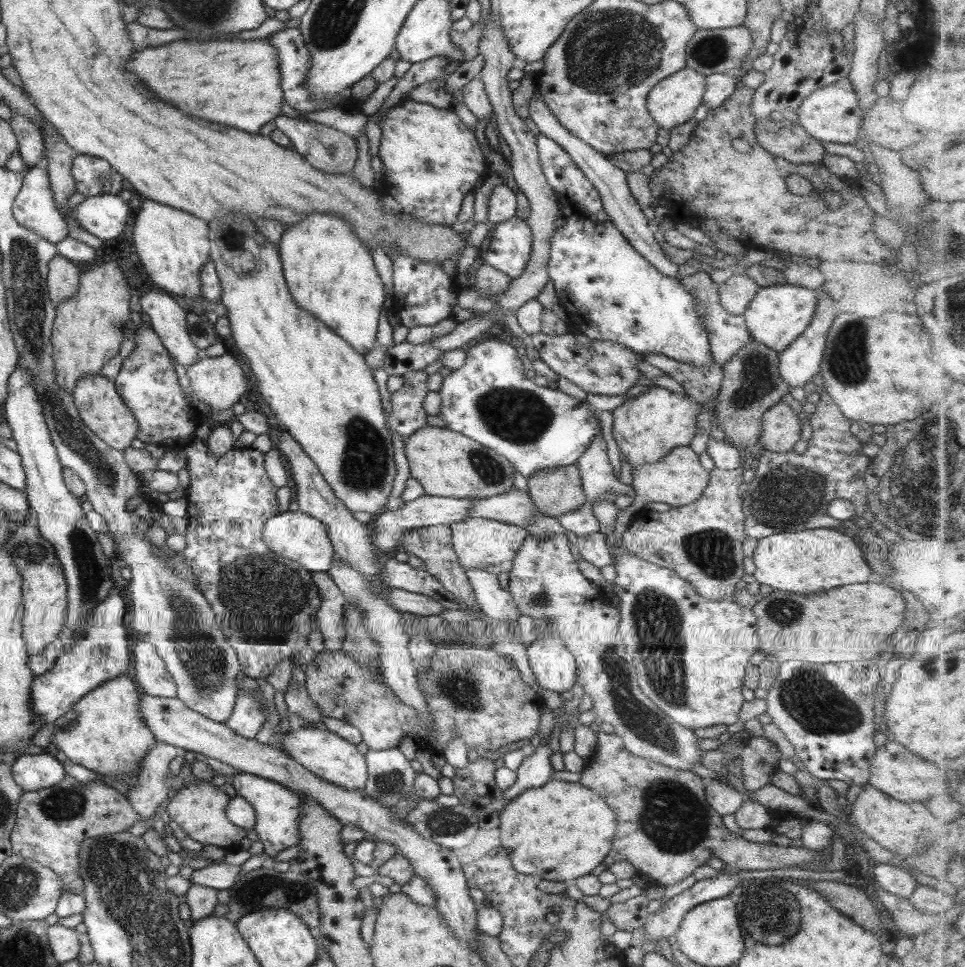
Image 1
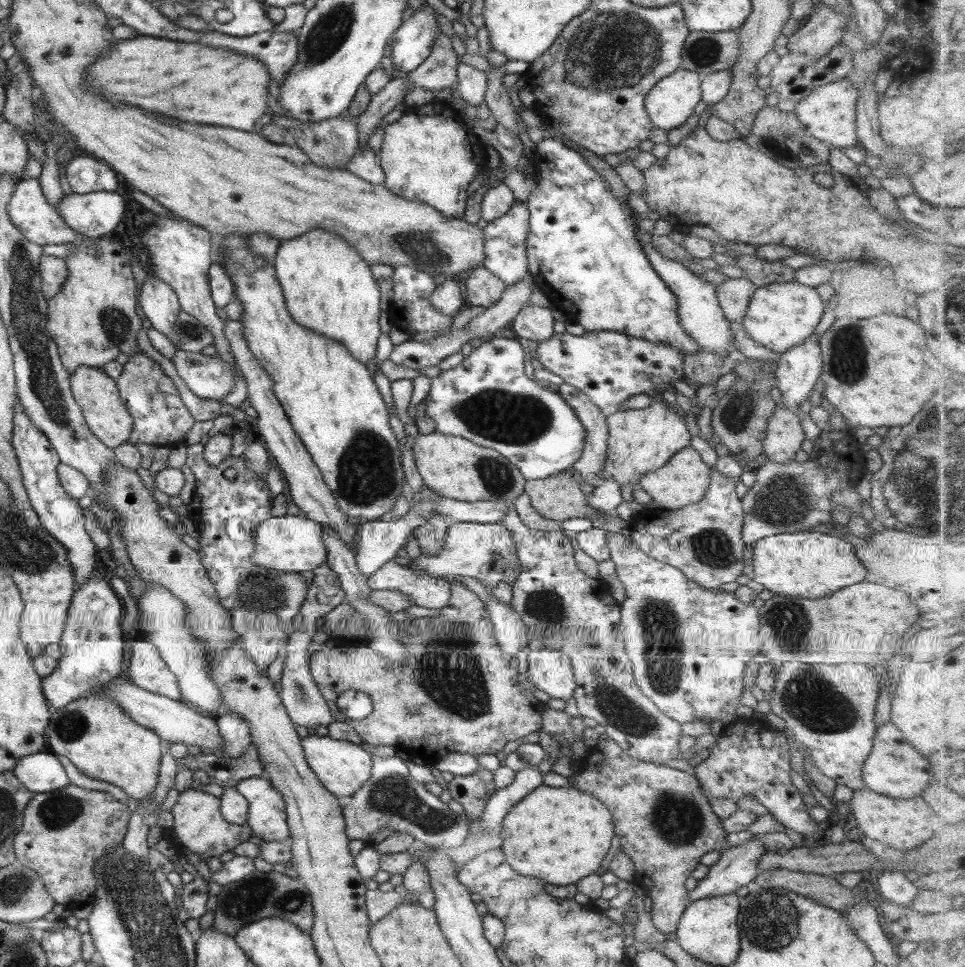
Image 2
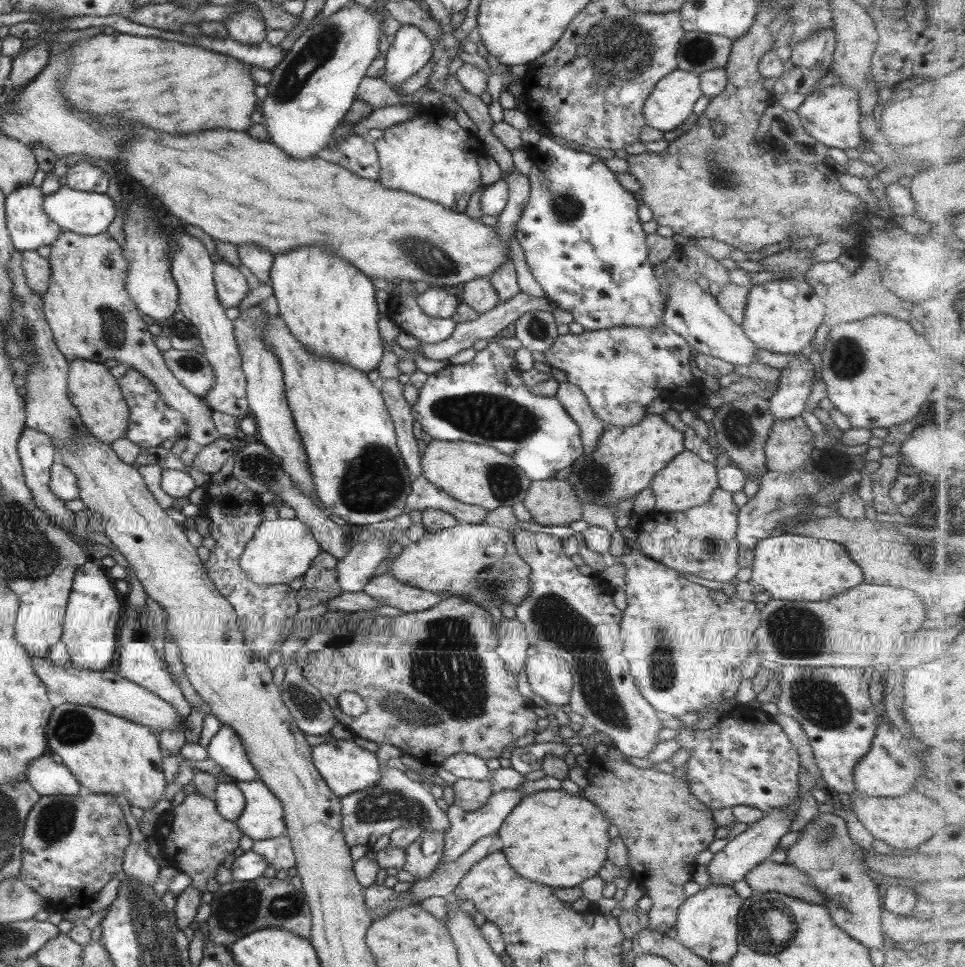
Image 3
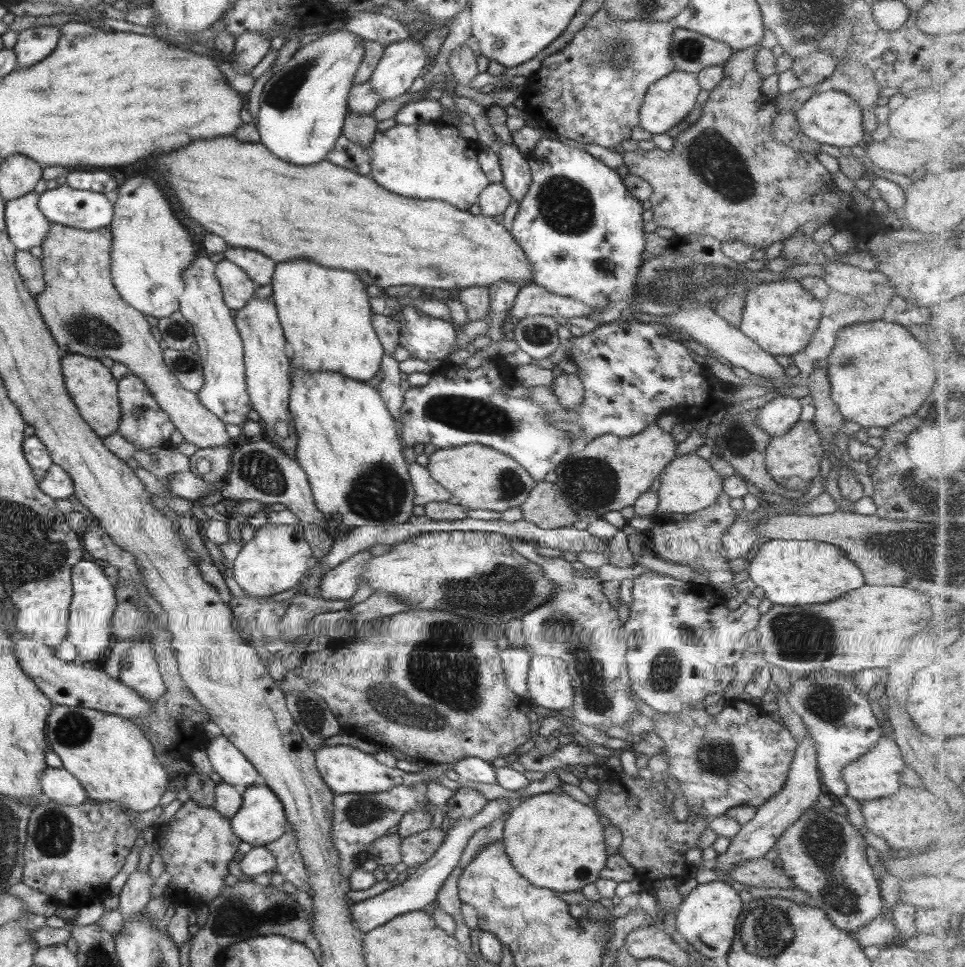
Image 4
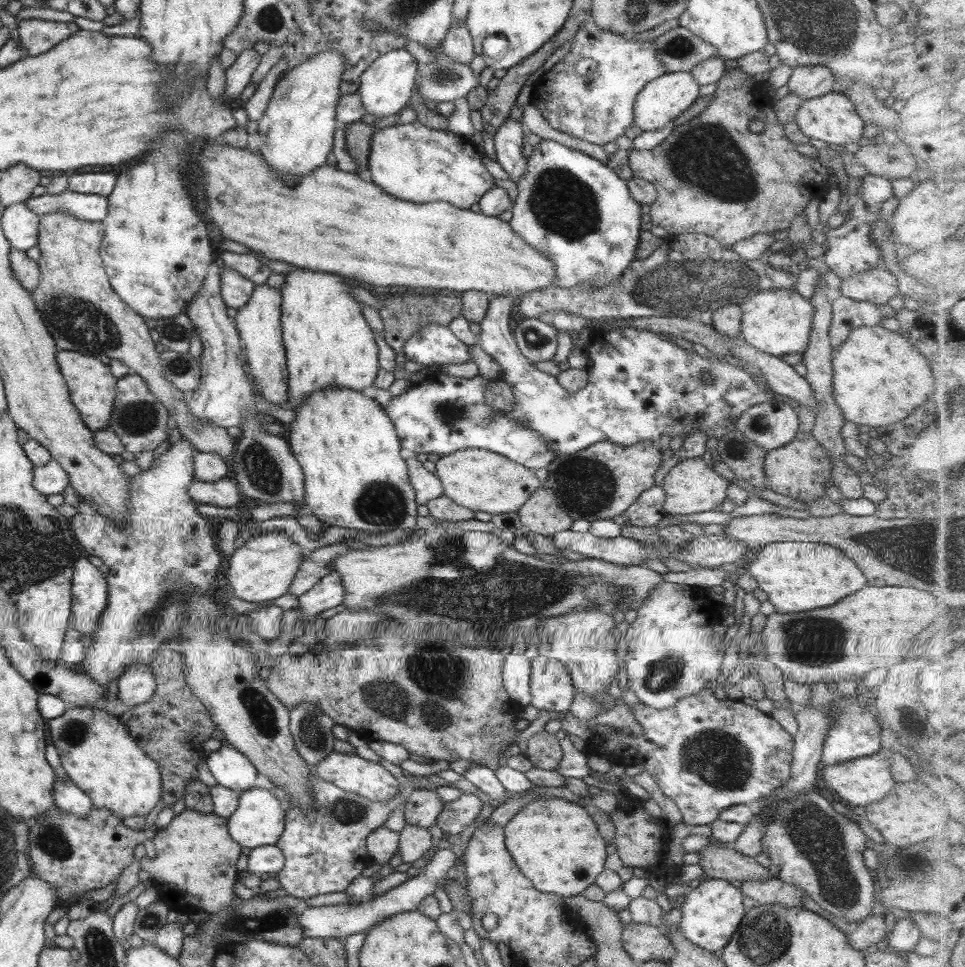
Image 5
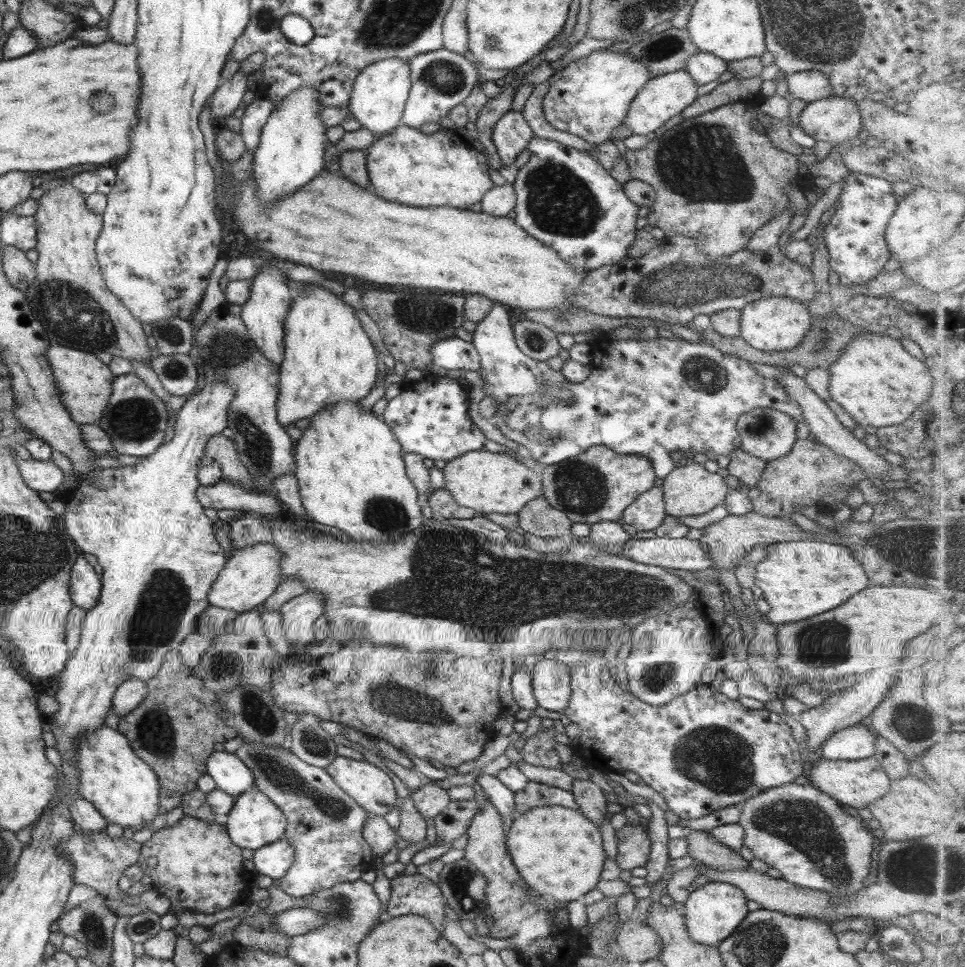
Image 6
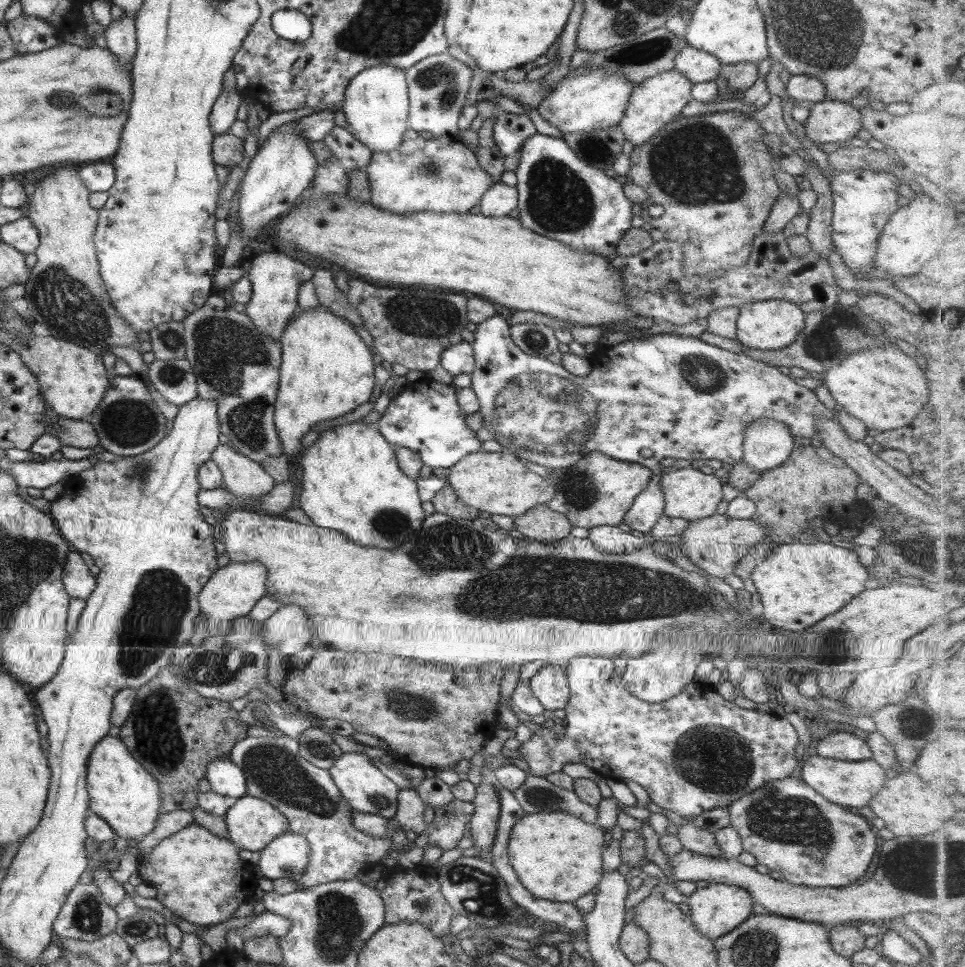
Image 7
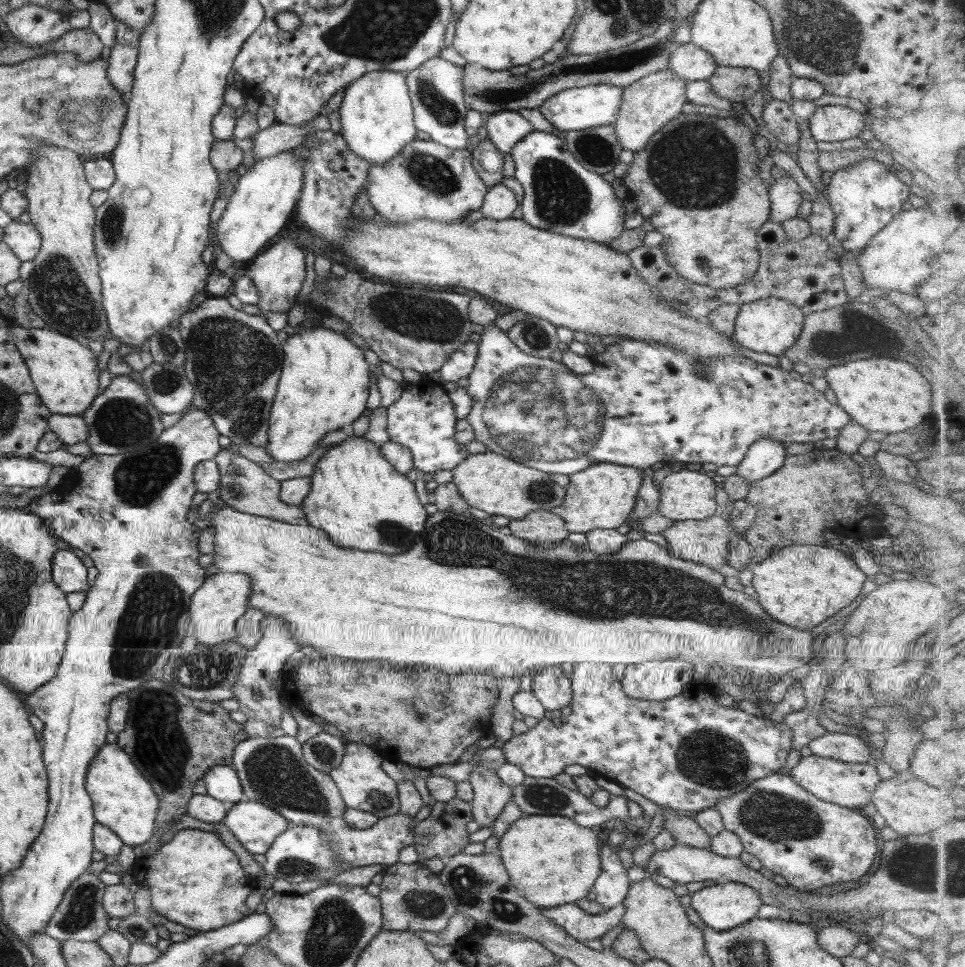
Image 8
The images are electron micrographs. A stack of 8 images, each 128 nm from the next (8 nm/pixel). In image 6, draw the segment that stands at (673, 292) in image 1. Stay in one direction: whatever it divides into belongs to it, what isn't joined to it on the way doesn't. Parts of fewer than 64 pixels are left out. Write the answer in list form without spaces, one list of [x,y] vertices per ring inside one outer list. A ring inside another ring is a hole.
[[[533,137],[527,144],[529,160],[516,172],[513,191],[516,204],[513,222],[529,236],[553,249],[574,270],[589,272],[619,263],[635,239],[635,220],[638,207],[624,196],[621,184],[617,183],[600,164],[584,152],[567,148],[553,140]]]

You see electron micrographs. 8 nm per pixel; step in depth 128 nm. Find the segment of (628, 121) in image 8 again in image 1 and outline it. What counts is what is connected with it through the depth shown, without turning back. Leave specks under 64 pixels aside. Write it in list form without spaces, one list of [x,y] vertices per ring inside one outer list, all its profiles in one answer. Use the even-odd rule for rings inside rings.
[[[683,67],[649,90],[646,109],[658,127],[667,131],[687,122],[702,104],[705,76]]]

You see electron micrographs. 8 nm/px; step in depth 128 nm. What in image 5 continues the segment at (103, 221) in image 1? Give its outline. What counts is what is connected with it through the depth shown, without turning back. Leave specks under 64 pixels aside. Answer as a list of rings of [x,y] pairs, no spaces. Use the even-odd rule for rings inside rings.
[[[66,190],[57,195],[44,193],[40,197],[31,197],[26,201],[26,208],[37,216],[62,212],[73,216],[76,220],[100,223],[103,223],[105,219],[106,205],[105,197],[78,194]]]

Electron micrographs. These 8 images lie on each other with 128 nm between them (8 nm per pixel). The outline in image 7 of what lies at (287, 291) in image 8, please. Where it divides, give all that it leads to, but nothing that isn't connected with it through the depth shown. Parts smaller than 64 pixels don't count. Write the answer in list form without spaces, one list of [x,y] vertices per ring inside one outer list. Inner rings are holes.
[[[279,250],[277,252],[265,252],[265,254],[253,258],[246,276],[251,286],[251,296],[244,304],[243,313],[251,319],[251,323],[263,335],[273,339],[275,343],[280,342],[282,332],[299,308],[297,290],[303,285],[303,282],[312,278],[312,272],[311,268]]]

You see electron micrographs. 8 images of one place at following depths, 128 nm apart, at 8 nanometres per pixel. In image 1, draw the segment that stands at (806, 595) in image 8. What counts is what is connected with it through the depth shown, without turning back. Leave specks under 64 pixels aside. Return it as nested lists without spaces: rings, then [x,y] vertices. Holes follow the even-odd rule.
[[[825,528],[778,532],[756,540],[752,554],[755,570],[752,575],[759,584],[793,594],[813,594],[843,584],[867,582],[869,568],[863,560],[859,544],[845,533]]]

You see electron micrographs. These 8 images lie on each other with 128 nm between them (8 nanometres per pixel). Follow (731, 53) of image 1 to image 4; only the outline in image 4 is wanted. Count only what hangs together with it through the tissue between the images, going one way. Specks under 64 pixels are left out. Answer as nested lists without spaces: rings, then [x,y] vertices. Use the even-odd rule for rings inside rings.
[[[673,29],[669,54],[675,71],[695,73],[711,65],[727,62],[731,48],[719,40],[711,40],[691,30]]]

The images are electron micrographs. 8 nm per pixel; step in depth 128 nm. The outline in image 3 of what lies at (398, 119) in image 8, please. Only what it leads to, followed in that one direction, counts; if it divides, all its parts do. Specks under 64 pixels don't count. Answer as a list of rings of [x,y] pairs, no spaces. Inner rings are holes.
[[[401,24],[385,54],[381,80],[393,88],[430,61],[430,40],[416,27]]]

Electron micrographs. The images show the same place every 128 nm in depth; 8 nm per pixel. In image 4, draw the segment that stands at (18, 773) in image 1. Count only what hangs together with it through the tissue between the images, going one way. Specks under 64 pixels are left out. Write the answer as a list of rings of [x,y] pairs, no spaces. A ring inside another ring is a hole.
[[[47,768],[41,774],[42,794],[48,800],[67,806],[79,806],[88,798],[79,781],[67,770]]]

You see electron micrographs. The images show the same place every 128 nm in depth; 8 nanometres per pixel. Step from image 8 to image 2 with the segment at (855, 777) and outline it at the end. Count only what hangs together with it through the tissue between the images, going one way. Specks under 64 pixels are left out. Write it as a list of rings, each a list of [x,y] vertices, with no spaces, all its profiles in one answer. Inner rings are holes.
[[[893,723],[881,724],[876,728],[873,746],[861,770],[865,788],[891,798],[911,798],[921,794],[925,787],[932,784],[931,766],[925,757],[919,754],[903,740],[903,734]]]

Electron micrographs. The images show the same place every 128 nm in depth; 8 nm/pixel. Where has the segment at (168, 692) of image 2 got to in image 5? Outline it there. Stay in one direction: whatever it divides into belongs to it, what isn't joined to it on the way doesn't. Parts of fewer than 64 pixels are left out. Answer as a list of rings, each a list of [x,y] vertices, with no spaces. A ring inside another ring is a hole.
[[[130,665],[117,680],[117,702],[134,707],[153,697],[155,682],[149,665]]]

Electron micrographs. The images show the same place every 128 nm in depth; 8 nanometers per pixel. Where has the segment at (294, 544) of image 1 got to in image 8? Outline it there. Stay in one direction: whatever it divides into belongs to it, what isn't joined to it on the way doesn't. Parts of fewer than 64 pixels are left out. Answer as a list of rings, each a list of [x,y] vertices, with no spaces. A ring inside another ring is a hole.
[[[217,572],[205,577],[203,584],[191,595],[187,636],[205,649],[234,640],[236,621],[248,608],[249,580],[249,576],[239,572]]]

